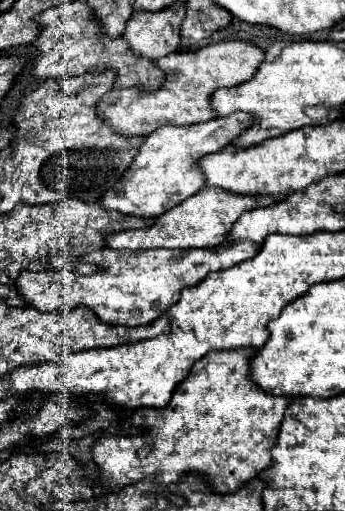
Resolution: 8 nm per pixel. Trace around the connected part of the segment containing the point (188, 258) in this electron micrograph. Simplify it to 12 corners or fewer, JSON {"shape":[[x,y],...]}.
{"shape":[[250,242],[190,250],[98,250],[104,272],[22,272],[40,312],[88,306],[144,326],[182,288],[250,260]]}

